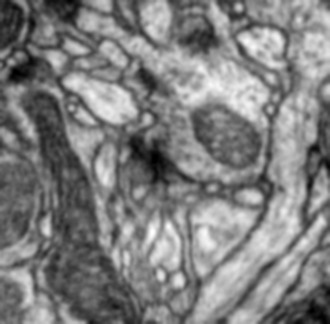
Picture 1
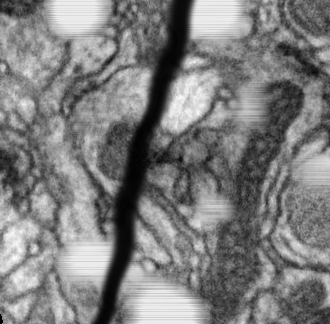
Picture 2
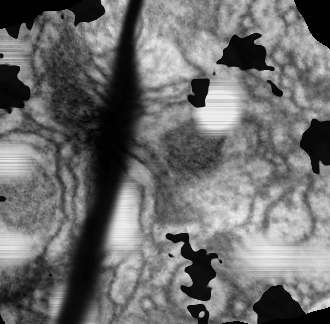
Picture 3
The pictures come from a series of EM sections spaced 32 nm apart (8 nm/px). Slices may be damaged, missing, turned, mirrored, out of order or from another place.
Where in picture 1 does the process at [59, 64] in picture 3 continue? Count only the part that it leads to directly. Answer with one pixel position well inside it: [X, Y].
[34, 101]

